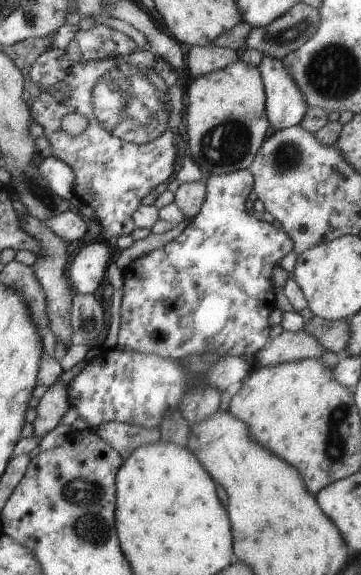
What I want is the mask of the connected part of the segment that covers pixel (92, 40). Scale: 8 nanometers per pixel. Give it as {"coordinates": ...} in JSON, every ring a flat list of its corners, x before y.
{"coordinates":[[97,24,78,30,64,49,70,62,88,62,133,53,137,44,122,32]]}

